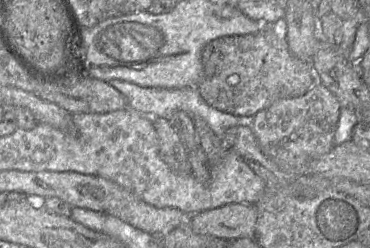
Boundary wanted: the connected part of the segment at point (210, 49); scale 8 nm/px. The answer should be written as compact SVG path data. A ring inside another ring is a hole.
M263 24L261 30L255 34L226 36L211 41L204 47L201 61L203 74L196 89L210 106L234 116L255 116L276 100L300 97L313 85L320 83L316 80L311 61L291 54L286 37L276 24Z

